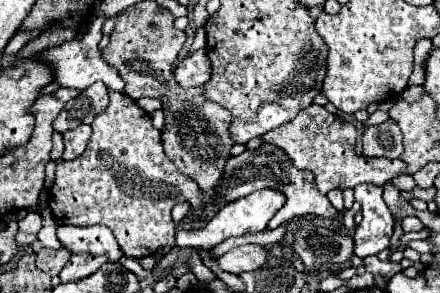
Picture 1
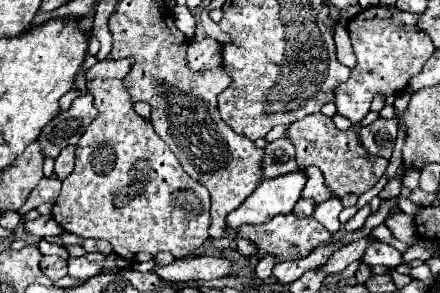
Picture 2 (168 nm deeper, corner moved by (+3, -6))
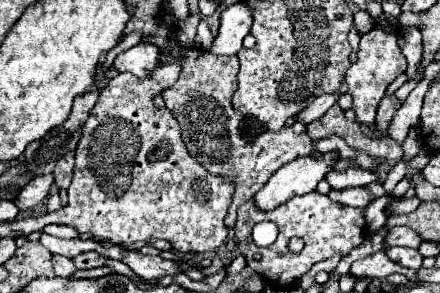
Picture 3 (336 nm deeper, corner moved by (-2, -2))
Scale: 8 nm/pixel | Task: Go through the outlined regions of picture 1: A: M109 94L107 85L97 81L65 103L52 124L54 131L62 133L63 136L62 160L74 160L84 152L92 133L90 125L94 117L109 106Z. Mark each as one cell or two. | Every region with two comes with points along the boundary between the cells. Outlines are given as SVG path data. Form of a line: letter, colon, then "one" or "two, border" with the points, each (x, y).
A: two, border (89, 125), (87, 123), (80, 123), (73, 129), (66, 129), (62, 133)

